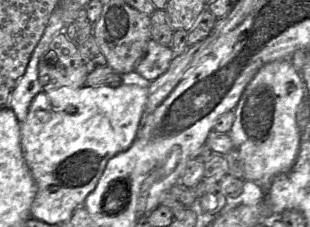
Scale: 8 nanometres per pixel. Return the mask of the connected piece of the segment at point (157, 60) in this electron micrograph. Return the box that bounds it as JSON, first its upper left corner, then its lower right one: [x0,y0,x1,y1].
[135,39,175,81]

